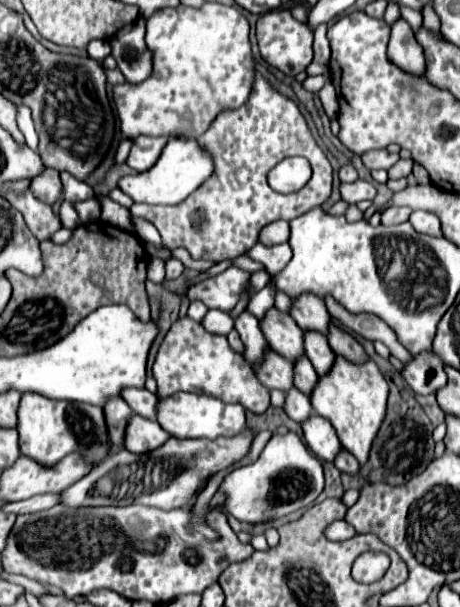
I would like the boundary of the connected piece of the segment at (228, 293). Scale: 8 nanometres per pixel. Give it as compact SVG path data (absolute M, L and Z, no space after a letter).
M230 267L216 277L204 279L204 281L188 287L186 295L190 301L200 299L208 309L232 311L240 299L240 293L244 291L244 287L248 283L248 277L250 277L248 271Z

